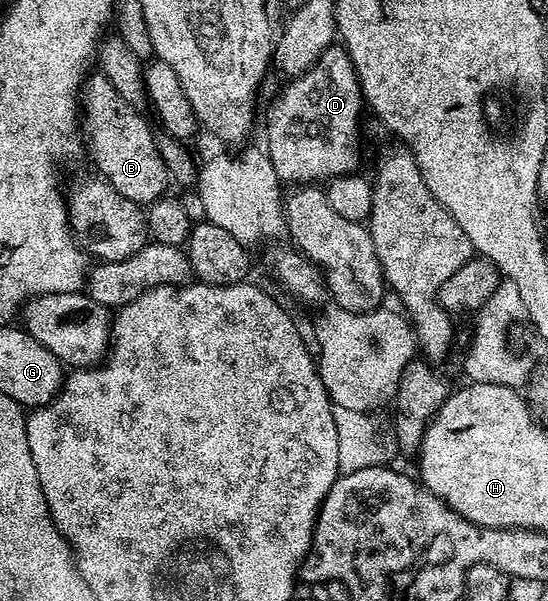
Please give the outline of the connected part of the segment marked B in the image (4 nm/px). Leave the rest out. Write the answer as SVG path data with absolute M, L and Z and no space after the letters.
M94 71L87 76L84 82L84 96L80 101L84 110L84 137L88 142L88 153L94 160L94 165L99 169L101 180L107 181L113 189L120 191L124 199L132 199L137 205L148 206L158 200L167 192L168 174L164 167L164 159L158 154L158 142L155 130L150 130L150 125L141 117L139 110L133 105L128 105L120 99L116 87L108 83L108 79L101 71Z

